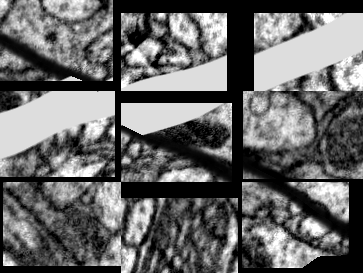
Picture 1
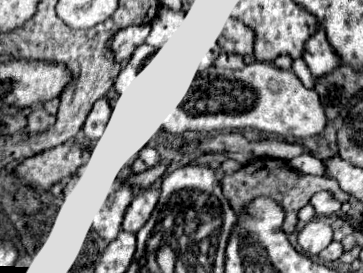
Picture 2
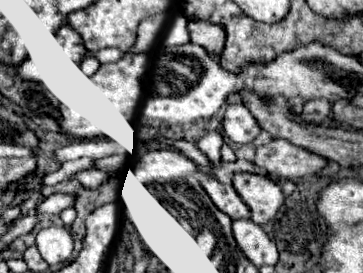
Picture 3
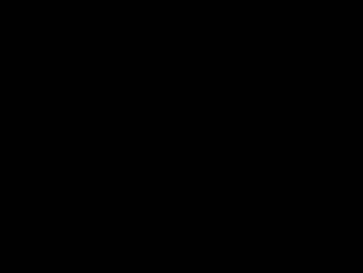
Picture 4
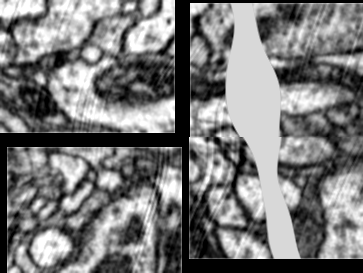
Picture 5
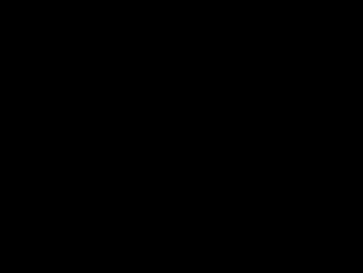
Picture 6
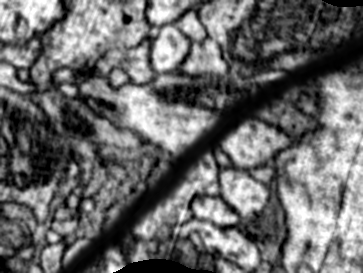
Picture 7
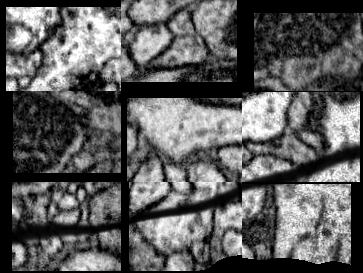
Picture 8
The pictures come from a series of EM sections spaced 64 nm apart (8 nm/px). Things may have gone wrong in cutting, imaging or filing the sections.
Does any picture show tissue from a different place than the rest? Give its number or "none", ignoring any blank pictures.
none

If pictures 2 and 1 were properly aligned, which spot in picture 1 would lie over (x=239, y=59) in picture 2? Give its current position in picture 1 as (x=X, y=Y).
(x=194, y=57)

